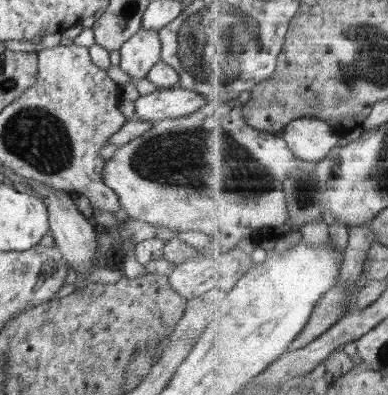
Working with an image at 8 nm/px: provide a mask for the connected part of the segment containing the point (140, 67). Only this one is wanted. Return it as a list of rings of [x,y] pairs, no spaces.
[[[141,27],[120,47],[120,68],[135,82],[145,79],[149,70],[161,61],[162,45],[157,30]]]

